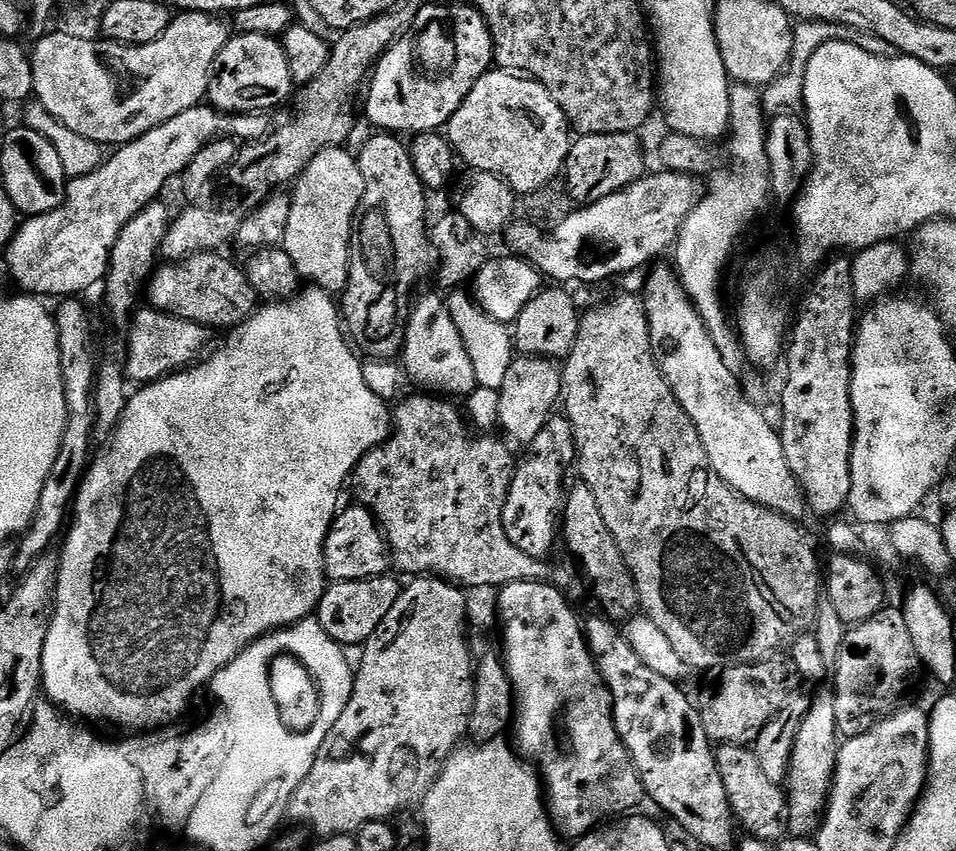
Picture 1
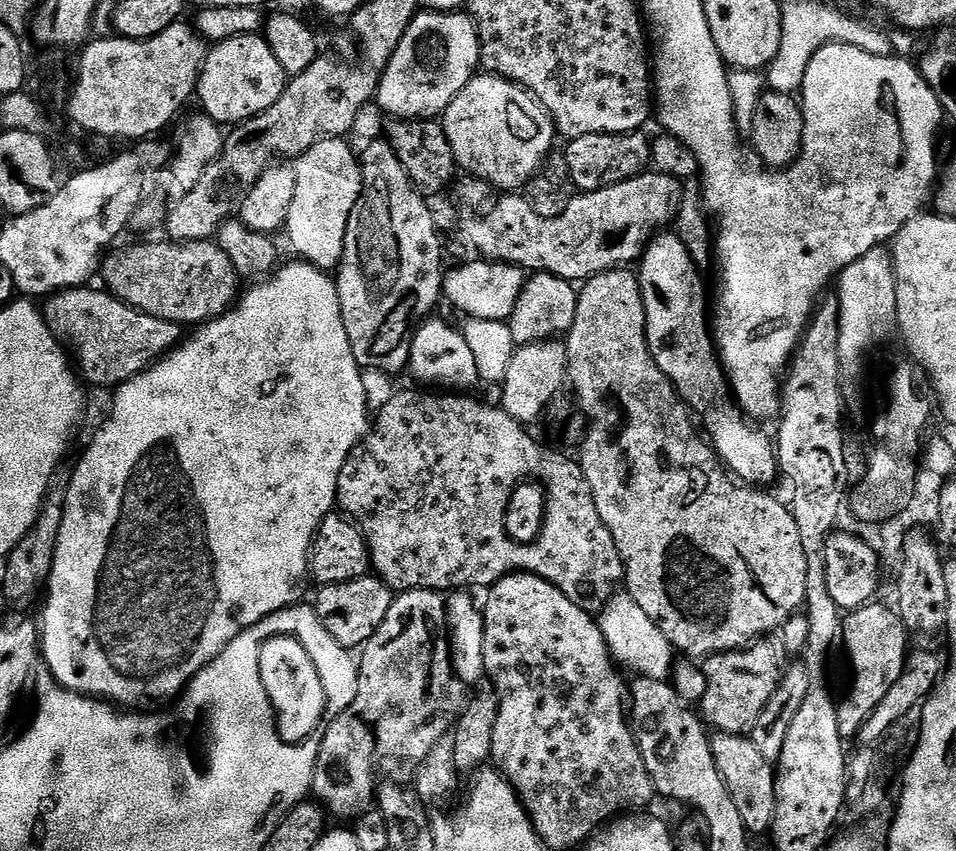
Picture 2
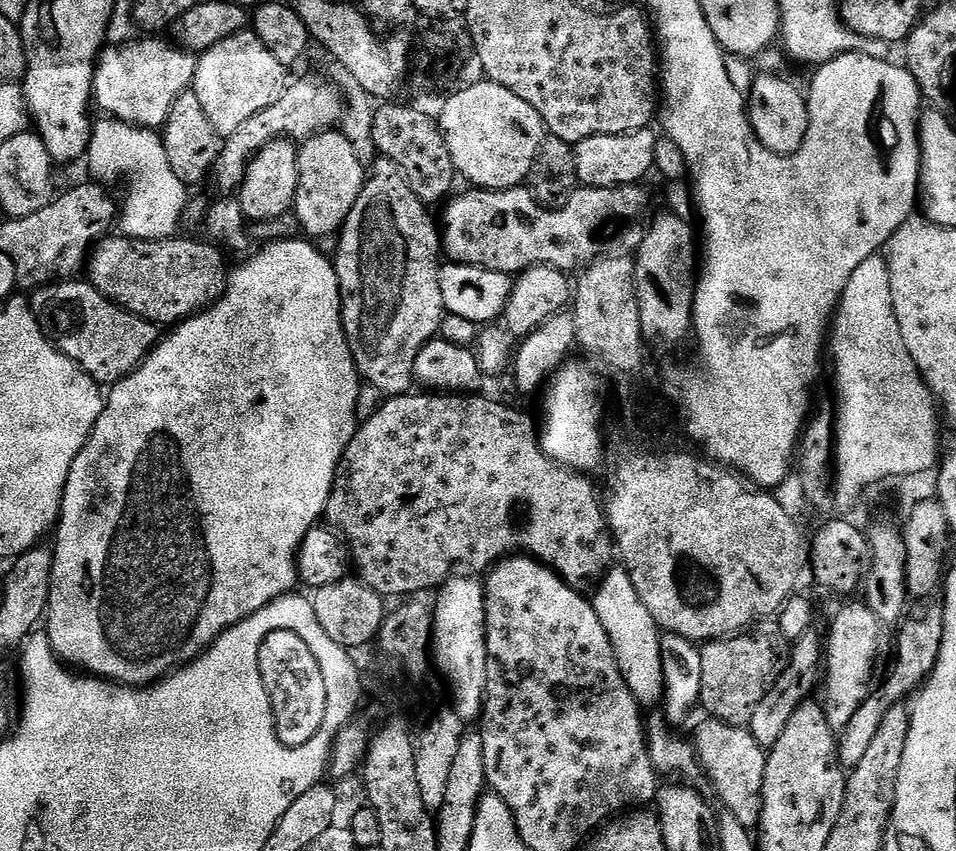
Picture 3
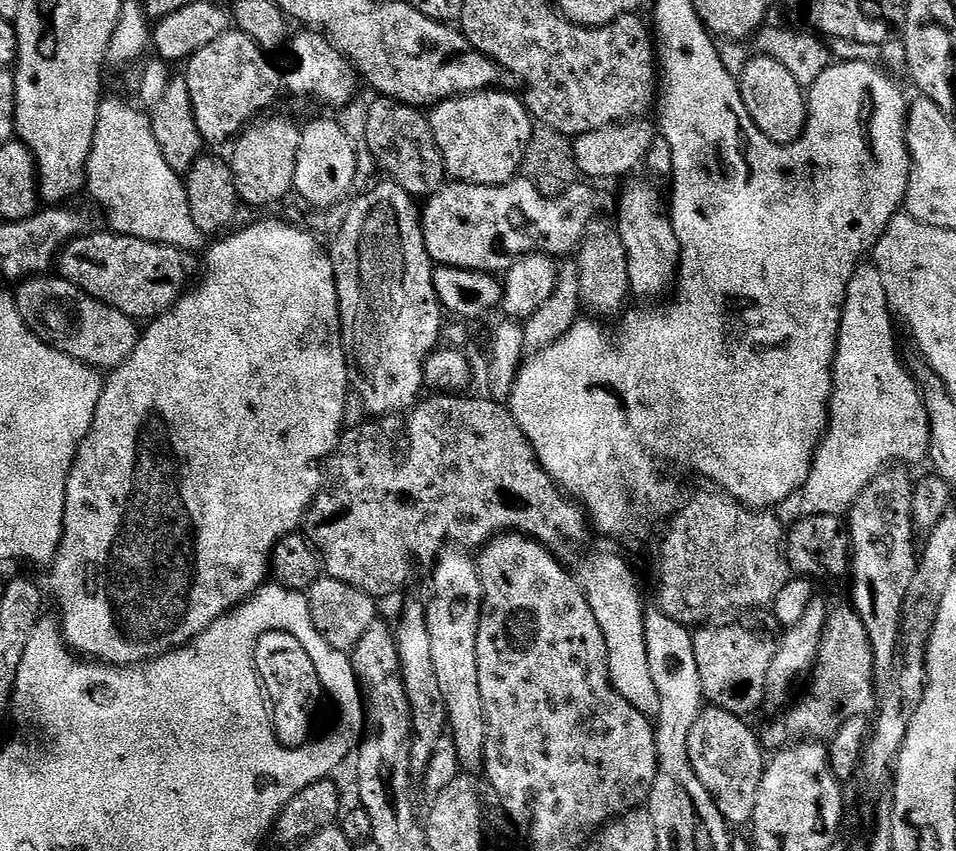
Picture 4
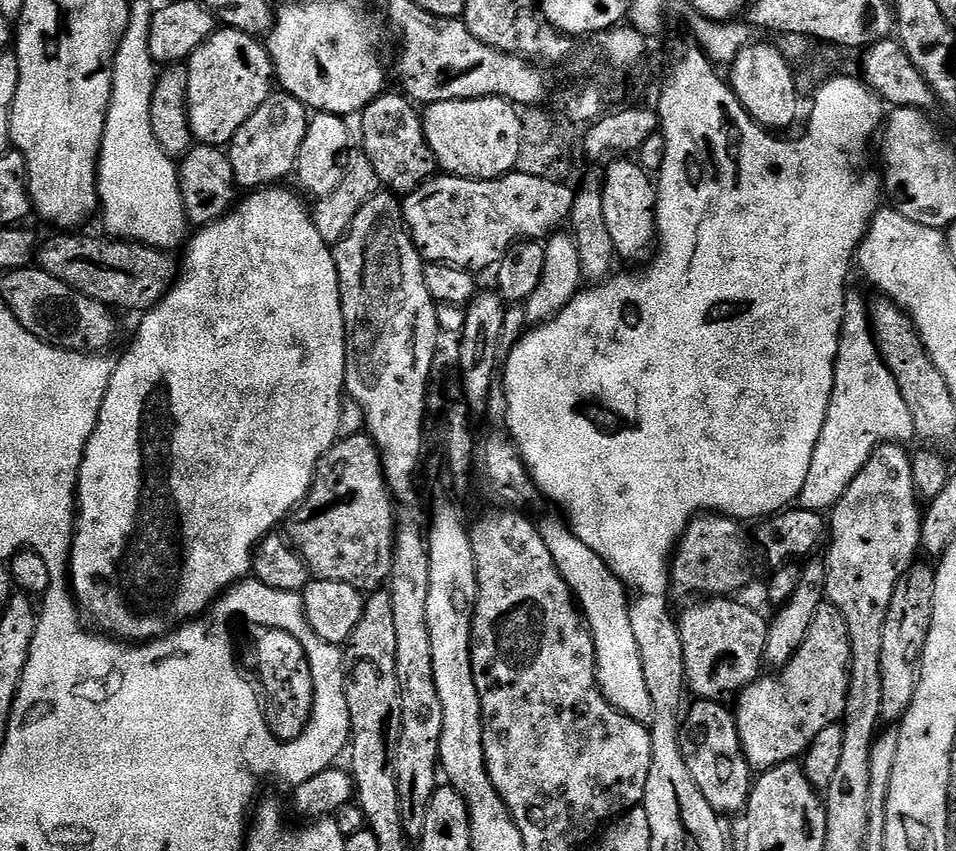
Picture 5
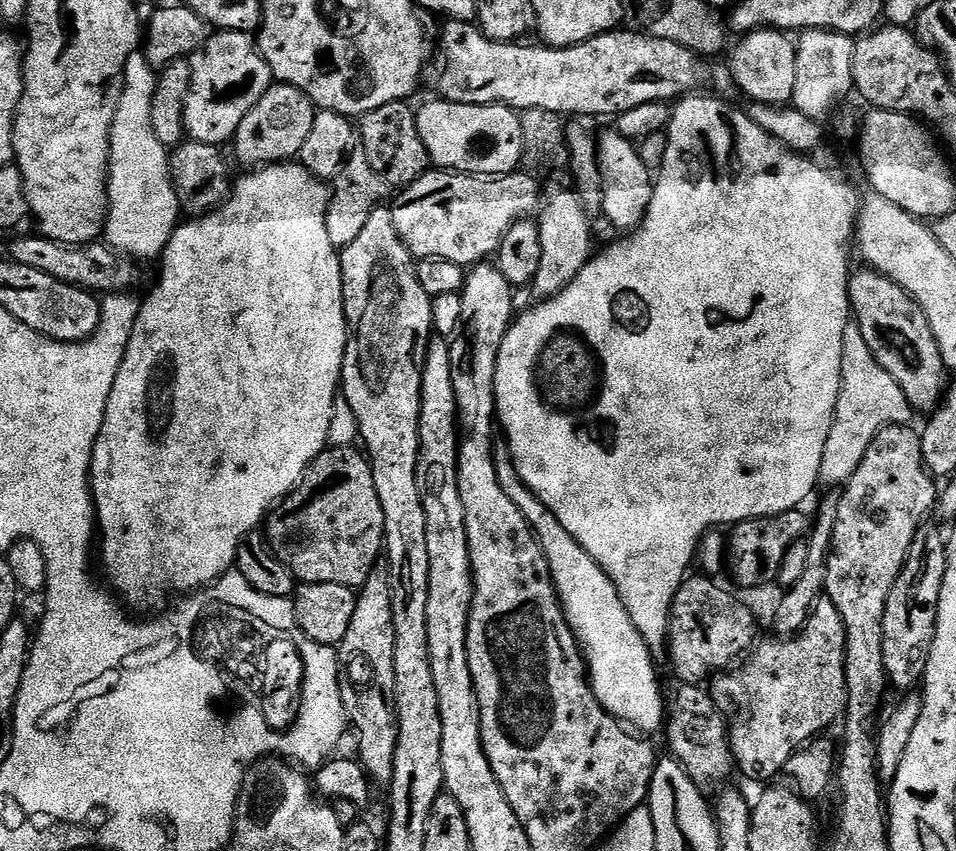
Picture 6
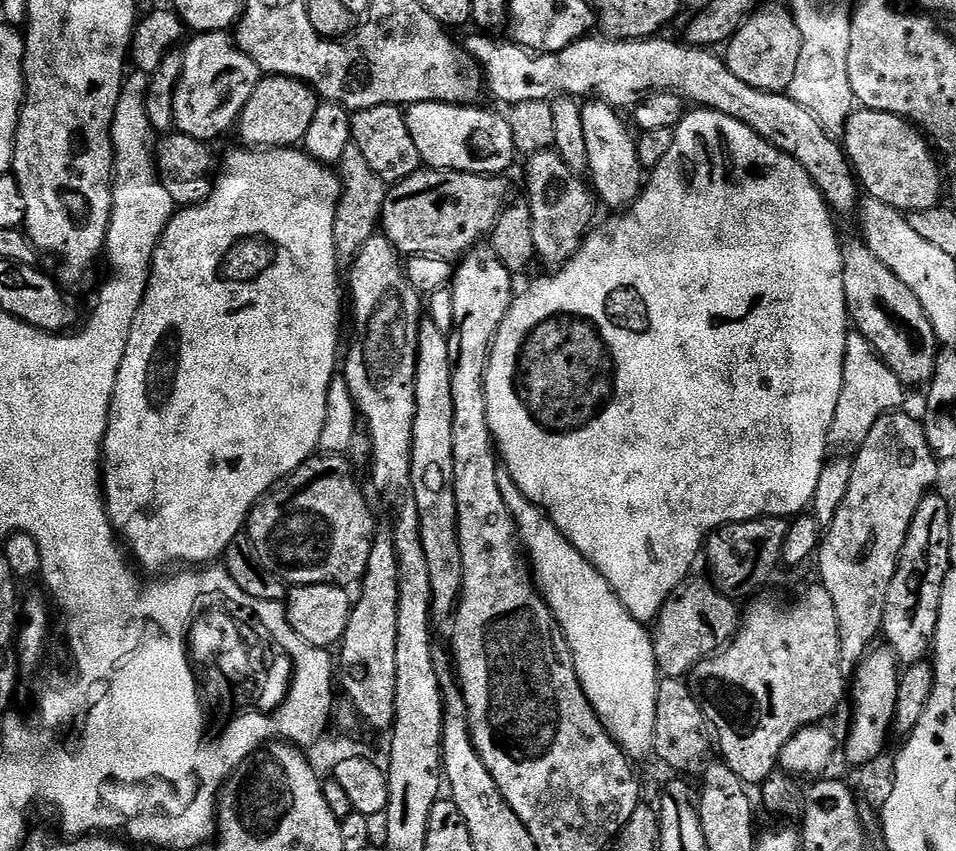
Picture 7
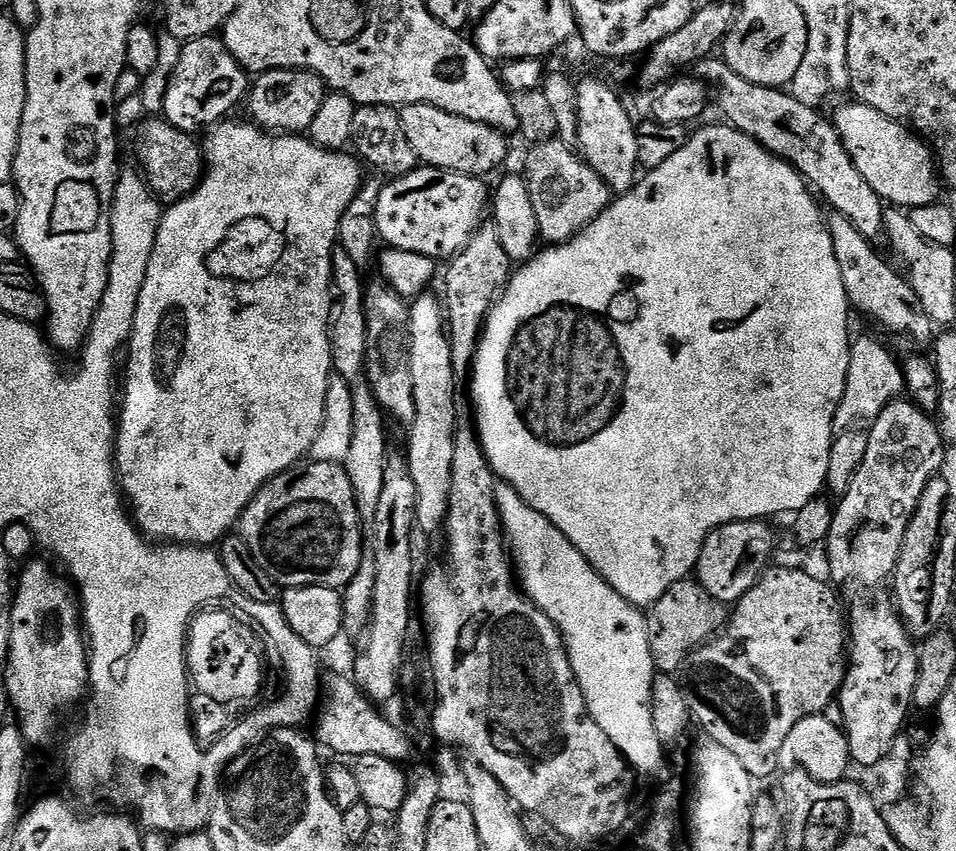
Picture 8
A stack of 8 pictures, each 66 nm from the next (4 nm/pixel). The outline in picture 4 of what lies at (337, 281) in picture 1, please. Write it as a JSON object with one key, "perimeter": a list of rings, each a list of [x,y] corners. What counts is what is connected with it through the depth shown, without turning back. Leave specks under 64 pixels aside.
{"perimeter":[[[336,118],[312,120],[303,125],[298,146],[298,162],[292,183],[295,195],[300,195],[313,209],[339,205],[344,195],[357,183],[355,146],[346,136]]]}

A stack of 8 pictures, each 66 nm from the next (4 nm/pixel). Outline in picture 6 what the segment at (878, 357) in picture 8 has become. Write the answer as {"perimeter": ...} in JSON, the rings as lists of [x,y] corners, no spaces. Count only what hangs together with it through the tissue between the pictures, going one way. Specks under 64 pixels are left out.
{"perimeter":[[[855,322],[848,323],[846,334],[842,334],[842,382],[838,406],[826,446],[822,450],[820,484],[847,484],[877,434],[891,424],[907,425],[911,416],[914,416],[914,409],[908,404],[906,394],[902,394],[902,386],[898,386],[898,382],[894,382],[894,378],[890,378],[890,374],[878,366],[874,354],[870,354],[870,346],[866,346],[866,338],[862,338]]]}

